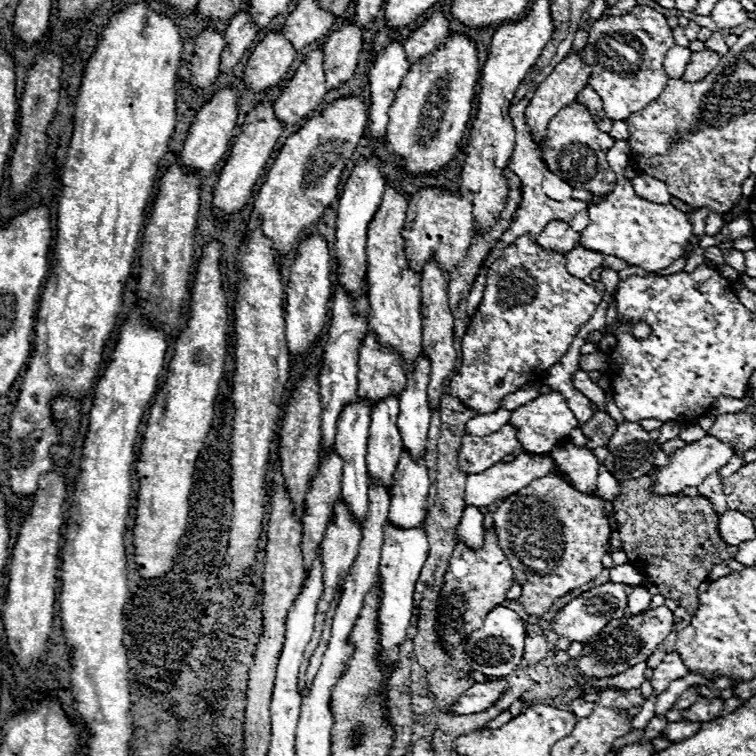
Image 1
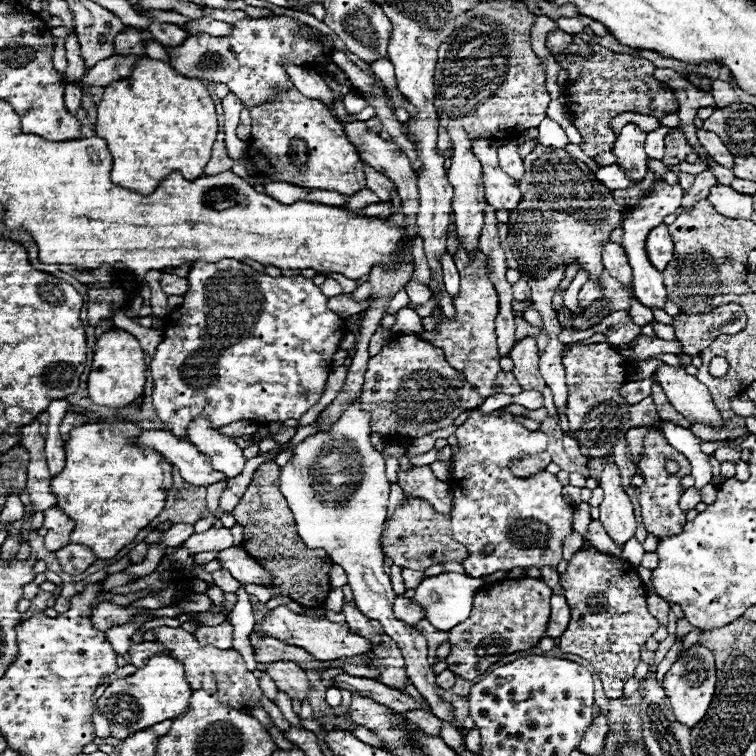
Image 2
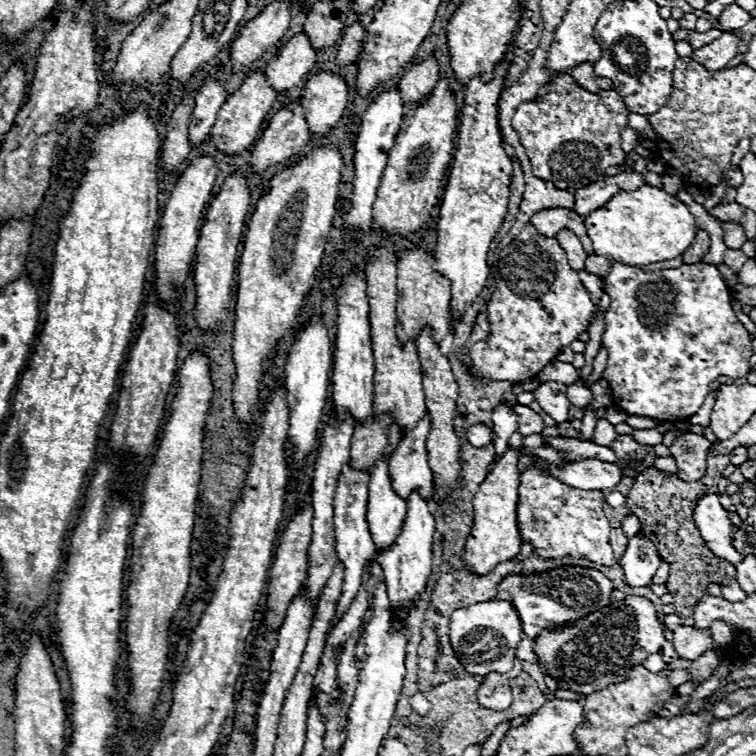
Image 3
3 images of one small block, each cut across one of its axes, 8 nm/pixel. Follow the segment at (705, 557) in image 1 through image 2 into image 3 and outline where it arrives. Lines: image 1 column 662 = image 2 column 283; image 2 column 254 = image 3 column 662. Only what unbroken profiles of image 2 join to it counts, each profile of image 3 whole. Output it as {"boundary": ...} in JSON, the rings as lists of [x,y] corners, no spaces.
{"boundary":[[[708,454],[708,470],[706,476],[700,478],[698,482],[684,484],[678,474],[664,474],[656,468],[648,468],[640,472],[634,478],[634,486],[630,494],[626,496],[626,504],[632,510],[634,516],[640,520],[640,532],[656,544],[656,550],[664,562],[670,566],[670,576],[668,576],[668,594],[674,596],[674,606],[676,614],[682,618],[684,626],[694,626],[694,606],[700,596],[704,596],[708,590],[706,586],[710,582],[720,582],[720,580],[734,580],[736,578],[736,568],[720,560],[704,542],[700,536],[696,524],[694,524],[694,506],[700,496],[708,496],[718,492],[718,480],[722,478],[724,468],[730,464],[730,456],[712,456]]]}

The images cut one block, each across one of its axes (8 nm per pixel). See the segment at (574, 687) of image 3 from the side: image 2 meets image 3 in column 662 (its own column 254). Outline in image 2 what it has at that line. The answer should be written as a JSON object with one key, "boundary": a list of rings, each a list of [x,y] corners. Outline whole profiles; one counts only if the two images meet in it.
{"boundary":[[[278,606],[274,610],[270,610],[264,618],[262,624],[256,624],[254,626],[254,632],[250,634],[250,642],[258,642],[258,634],[264,634],[264,636],[272,636],[272,638],[278,638],[282,642],[288,642],[292,646],[300,646],[304,648],[308,654],[312,654],[316,660],[338,660],[338,658],[348,658],[348,656],[358,656],[358,654],[366,654],[372,650],[372,642],[364,640],[362,636],[356,636],[354,632],[350,632],[350,628],[346,624],[336,624],[336,622],[330,622],[328,618],[310,618],[310,616],[302,616],[302,614],[296,614],[292,610],[288,610],[286,606]]]}

